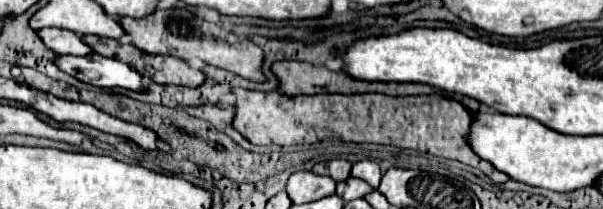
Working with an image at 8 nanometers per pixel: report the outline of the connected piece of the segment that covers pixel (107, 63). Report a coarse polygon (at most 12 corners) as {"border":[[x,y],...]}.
{"border":[[55,56],[65,74],[99,88],[143,90],[127,64],[89,56]]}

